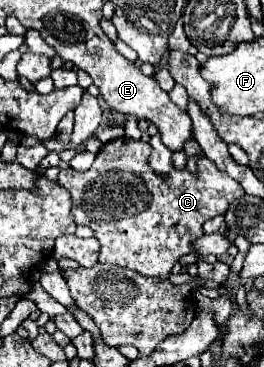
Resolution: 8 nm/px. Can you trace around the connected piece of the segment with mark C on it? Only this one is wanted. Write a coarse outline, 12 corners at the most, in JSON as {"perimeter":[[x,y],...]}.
{"perimeter":[[116,138],[60,170],[100,262],[168,278],[246,196],[208,158],[152,172]]}

